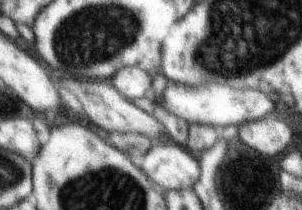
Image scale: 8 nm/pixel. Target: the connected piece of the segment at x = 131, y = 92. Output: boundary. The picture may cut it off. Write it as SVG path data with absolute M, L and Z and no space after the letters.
M125 66L110 78L116 90L129 101L142 98L152 88L153 76L140 66Z

